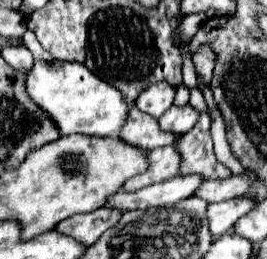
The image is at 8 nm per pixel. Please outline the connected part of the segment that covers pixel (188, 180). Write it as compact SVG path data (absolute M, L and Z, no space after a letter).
M176 175L168 181L148 185L134 193L120 189L120 193L114 193L112 197L108 197L104 205L112 205L112 209L120 209L122 213L134 211L134 209L160 207L160 205L174 205L176 201L190 197L200 183L202 183L202 177L198 175L186 175L186 177Z

